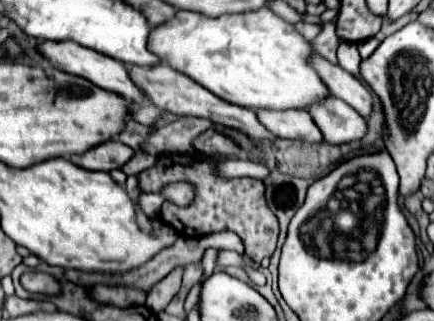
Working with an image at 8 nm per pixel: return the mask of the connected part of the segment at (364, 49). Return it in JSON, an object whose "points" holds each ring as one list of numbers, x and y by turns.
{"points":[[370,37,370,39,366,39,366,41,360,41,360,43,358,43,360,56,364,57,364,59,366,59,366,57,370,57,379,45,380,41,378,41,376,37]]}

